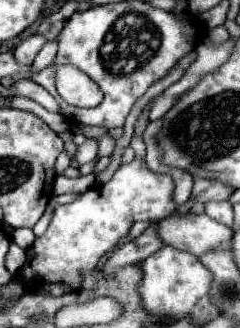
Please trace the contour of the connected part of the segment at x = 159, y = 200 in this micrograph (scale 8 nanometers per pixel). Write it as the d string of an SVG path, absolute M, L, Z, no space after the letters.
M135 157L131 163L123 163L123 165L115 171L115 175L111 177L109 183L99 185L99 187L91 187L89 191L81 193L81 197L75 199L73 203L69 203L69 205L59 205L59 207L55 209L55 215L53 215L53 219L51 219L51 223L49 223L45 235L39 237L39 239L35 239L35 243L27 249L27 263L25 263L25 267L21 269L21 273L23 273L25 281L29 283L29 287L31 287L33 291L45 291L45 293L49 293L49 295L65 295L65 293L69 293L69 291L77 291L77 287L79 287L79 275L77 275L77 271L91 271L91 269L95 269L95 265L97 265L97 261L101 259L101 255L103 255L105 251L113 249L113 247L119 243L119 239L129 233L129 229L131 229L131 225L133 225L135 221L151 221L153 217L155 217L155 219L163 219L165 215L171 215L175 209L177 209L177 203L173 201L173 179L171 179L169 175L153 173L151 169L147 169L147 165L145 165L145 161L143 161L141 157Z

